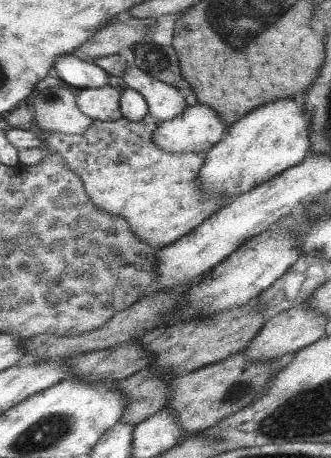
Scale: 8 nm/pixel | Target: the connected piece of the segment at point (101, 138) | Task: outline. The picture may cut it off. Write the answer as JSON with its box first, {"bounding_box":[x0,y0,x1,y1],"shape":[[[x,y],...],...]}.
{"bounding_box":[44,113,227,249],"shape":[[[148,113],[137,121],[129,121],[121,117],[115,121],[97,121],[92,120],[91,125],[83,133],[65,134],[50,131],[45,139],[44,150],[55,152],[65,160],[65,167],[80,178],[81,185],[88,197],[88,201],[103,212],[109,215],[121,216],[129,230],[143,240],[145,244],[154,249],[159,249],[177,241],[177,238],[183,237],[201,221],[205,221],[211,213],[218,211],[227,201],[221,194],[203,193],[203,189],[197,184],[197,173],[201,167],[201,161],[205,159],[205,152],[181,152],[165,153],[157,144],[153,144],[151,133],[157,125],[155,120]]]}

